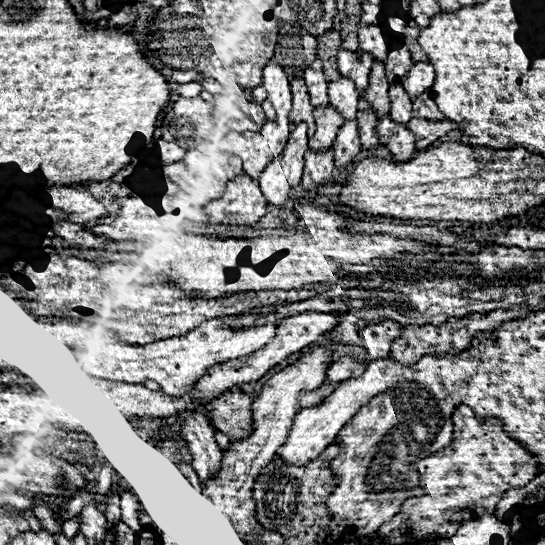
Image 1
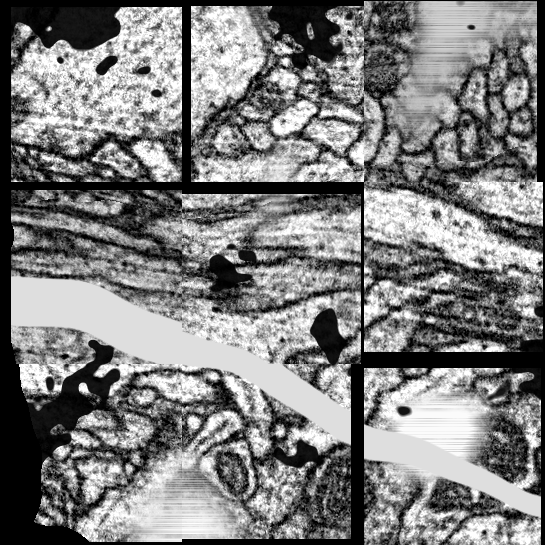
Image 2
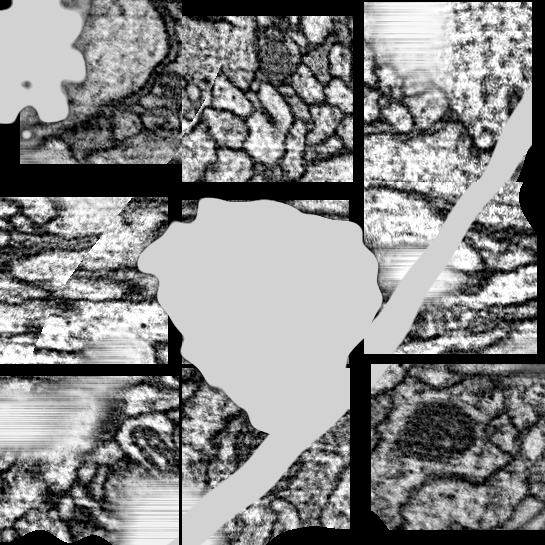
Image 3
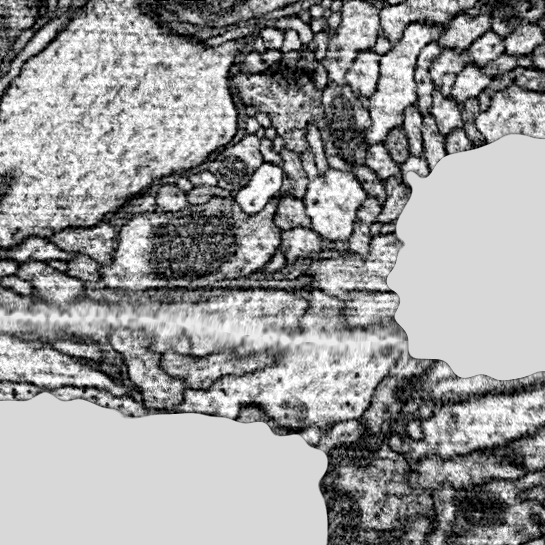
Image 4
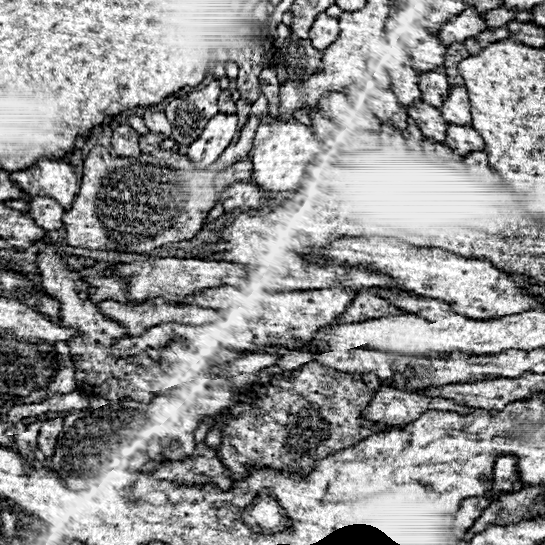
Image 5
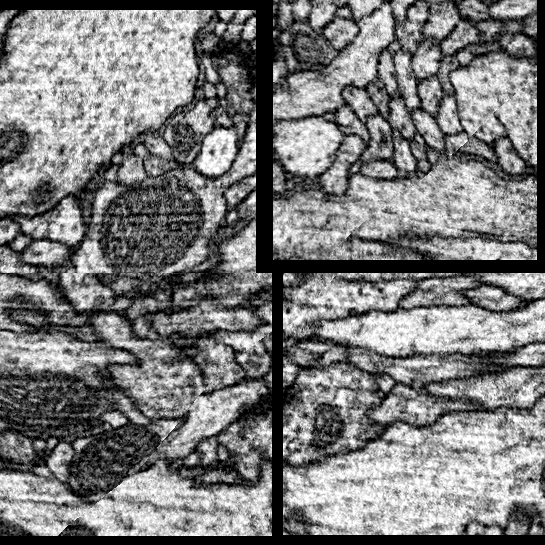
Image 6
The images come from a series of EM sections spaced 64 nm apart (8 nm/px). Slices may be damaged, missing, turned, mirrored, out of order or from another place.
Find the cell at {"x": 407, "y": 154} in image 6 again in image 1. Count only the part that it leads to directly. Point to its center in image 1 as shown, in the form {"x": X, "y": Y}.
{"x": 347, "y": 145}

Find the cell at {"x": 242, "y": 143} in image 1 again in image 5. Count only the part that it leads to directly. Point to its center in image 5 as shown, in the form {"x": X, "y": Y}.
{"x": 240, "y": 170}

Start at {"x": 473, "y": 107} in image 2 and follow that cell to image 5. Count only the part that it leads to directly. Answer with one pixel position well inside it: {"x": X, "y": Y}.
{"x": 405, "y": 79}

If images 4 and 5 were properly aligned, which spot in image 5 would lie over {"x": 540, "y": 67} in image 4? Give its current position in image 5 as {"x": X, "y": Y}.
{"x": 532, "y": 25}

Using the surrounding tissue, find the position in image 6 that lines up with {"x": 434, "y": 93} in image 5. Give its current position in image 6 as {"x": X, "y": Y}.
{"x": 432, "y": 108}

